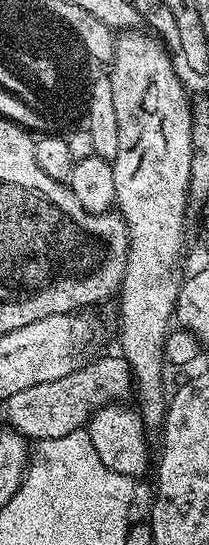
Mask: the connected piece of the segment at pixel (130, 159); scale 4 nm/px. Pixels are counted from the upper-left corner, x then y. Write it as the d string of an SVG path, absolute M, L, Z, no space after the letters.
M128 30L117 39L114 54L110 61L110 67L112 67L112 72L110 71L110 90L114 94L114 114L118 117L118 154L110 163L114 170L115 207L128 227L128 265L124 271L124 280L120 284L118 293L118 301L120 300L120 348L118 348L118 352L128 364L128 369L132 371L135 383L138 385L138 392L140 388L138 411L145 429L148 430L153 430L152 428L159 429L163 425L166 411L166 392L164 396L163 384L164 366L166 367L165 344L170 335L168 323L171 325L176 315L178 290L185 277L185 273L180 272L180 255L184 252L184 211L188 208L190 183L192 181L192 114L189 101L187 99L184 101L184 88L180 85L180 78L176 74L176 68L172 65L172 60L168 56L171 56L169 49L165 48L155 35L144 30Z

